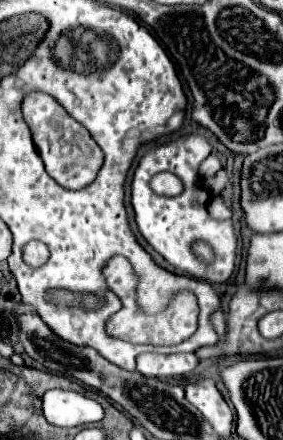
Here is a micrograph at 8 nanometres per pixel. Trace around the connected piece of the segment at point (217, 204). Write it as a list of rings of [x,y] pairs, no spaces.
[[[221,196],[211,198],[209,204],[207,204],[207,208],[209,208],[209,216],[213,216],[215,220],[227,220],[227,218],[231,218],[231,210],[225,206],[225,202],[221,200]]]

